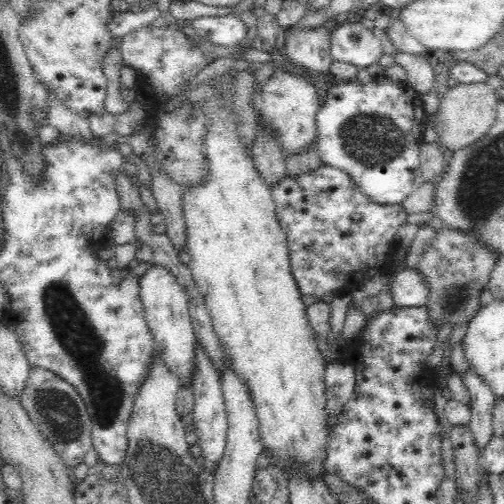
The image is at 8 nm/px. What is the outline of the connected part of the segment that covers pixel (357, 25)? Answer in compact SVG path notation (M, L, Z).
M343 20L331 31L330 50L333 60L348 62L358 68L374 64L382 54L382 46L374 37L370 24Z

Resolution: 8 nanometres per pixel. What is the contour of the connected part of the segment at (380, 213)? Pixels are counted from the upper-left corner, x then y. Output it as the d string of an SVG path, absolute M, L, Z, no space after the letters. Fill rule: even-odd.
M324 164L314 168L312 172L302 172L302 174L296 174L296 176L286 174L280 182L270 184L269 186L272 193L271 197L276 205L276 218L287 238L290 273L292 273L296 285L298 285L301 296L322 298L325 294L351 294L354 290L359 289L366 280L370 280L375 274L386 273L386 264L392 262L390 250L392 250L392 244L394 244L396 233L398 229L407 222L406 217L409 215L401 204L378 204L360 190L360 187L351 179L351 176L347 172L340 170L340 168L332 168ZM353 214L360 214L360 220L355 221L352 218Z

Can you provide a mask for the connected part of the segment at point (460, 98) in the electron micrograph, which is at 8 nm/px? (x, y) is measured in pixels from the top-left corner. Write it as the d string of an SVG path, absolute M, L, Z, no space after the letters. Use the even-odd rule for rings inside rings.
M458 83L458 86L448 88L440 100L438 111L432 114L436 116L437 143L447 153L458 150L458 148L464 148L468 144L474 144L492 126L495 120L496 104L496 90L485 83Z

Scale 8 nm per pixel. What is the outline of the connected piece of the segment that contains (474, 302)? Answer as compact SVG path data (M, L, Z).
M437 230L435 238L416 265L417 271L425 276L430 287L430 300L426 305L430 321L438 328L444 324L454 327L470 321L481 310L478 296L482 287L487 287L497 259L486 247L482 247L472 233Z

